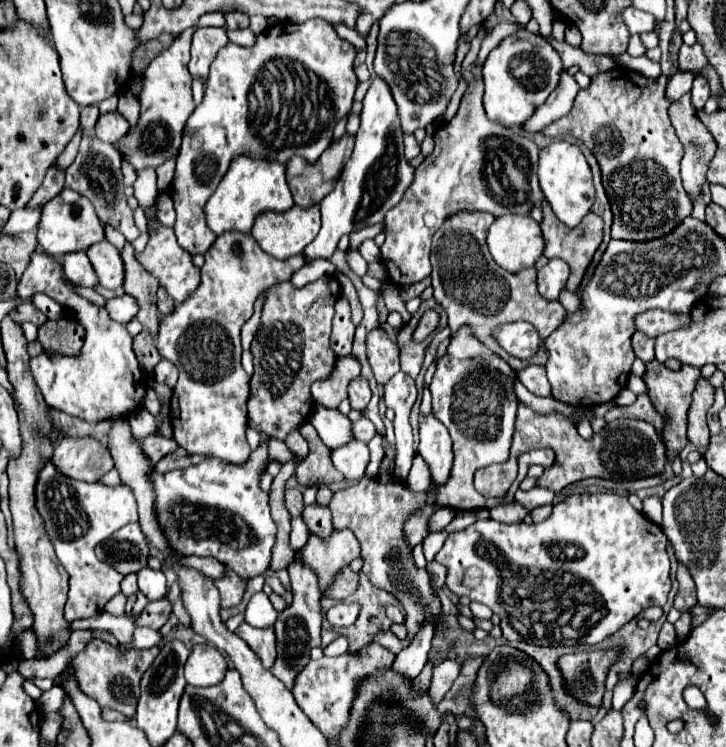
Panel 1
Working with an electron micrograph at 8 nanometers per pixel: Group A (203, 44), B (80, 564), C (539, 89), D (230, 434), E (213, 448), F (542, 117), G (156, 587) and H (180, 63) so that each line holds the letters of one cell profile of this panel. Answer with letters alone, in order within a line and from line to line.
A
B
C
D E
F
G
H

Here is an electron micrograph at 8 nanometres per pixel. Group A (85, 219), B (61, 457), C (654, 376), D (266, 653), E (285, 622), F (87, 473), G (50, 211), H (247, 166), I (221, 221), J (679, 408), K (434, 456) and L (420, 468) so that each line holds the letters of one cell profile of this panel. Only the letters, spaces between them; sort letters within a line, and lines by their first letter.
A G
B F
C J
D
E
H I
K
L

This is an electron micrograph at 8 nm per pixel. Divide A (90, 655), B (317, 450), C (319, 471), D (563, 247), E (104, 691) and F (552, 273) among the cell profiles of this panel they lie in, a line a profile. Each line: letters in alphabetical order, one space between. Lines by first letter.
A E
B C
D
F

